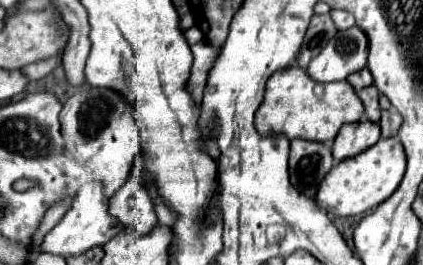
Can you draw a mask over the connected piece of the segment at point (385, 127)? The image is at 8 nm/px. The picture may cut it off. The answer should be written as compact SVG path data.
M391 108L391 110L383 110L381 120L379 120L381 136L383 136L383 138L393 138L393 136L397 136L401 124L403 124L403 120L401 120L399 112L395 112L393 108Z

